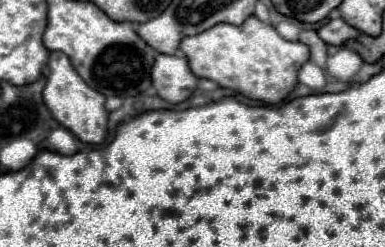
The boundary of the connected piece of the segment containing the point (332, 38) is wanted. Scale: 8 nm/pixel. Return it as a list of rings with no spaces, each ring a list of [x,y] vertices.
[[[342,18],[330,20],[328,24],[324,24],[324,26],[318,30],[318,36],[320,36],[326,44],[332,44],[332,46],[340,46],[340,44],[344,44],[346,40],[356,38],[358,34],[360,34],[360,32],[354,30],[350,24],[346,24]]]

